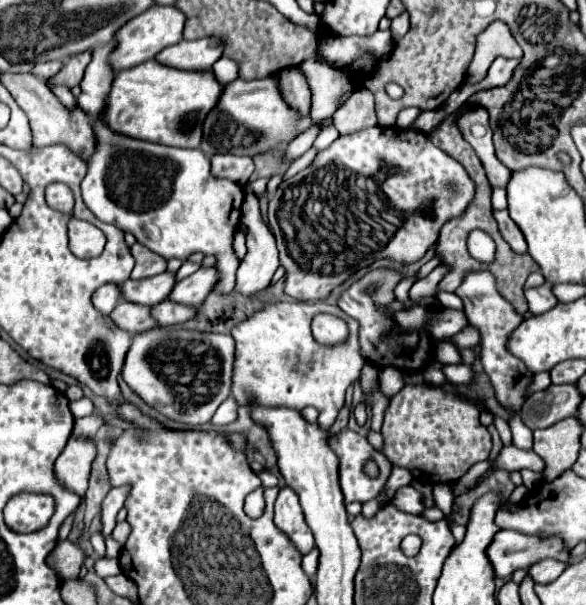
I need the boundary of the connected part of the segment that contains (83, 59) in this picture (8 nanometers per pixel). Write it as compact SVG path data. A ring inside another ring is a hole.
M82 51L80 55L72 55L66 59L66 63L62 65L62 69L48 79L48 85L50 87L58 87L58 85L64 85L68 89L76 87L80 81L82 81L82 75L84 75L84 69L86 65L90 63L92 59L92 51Z

